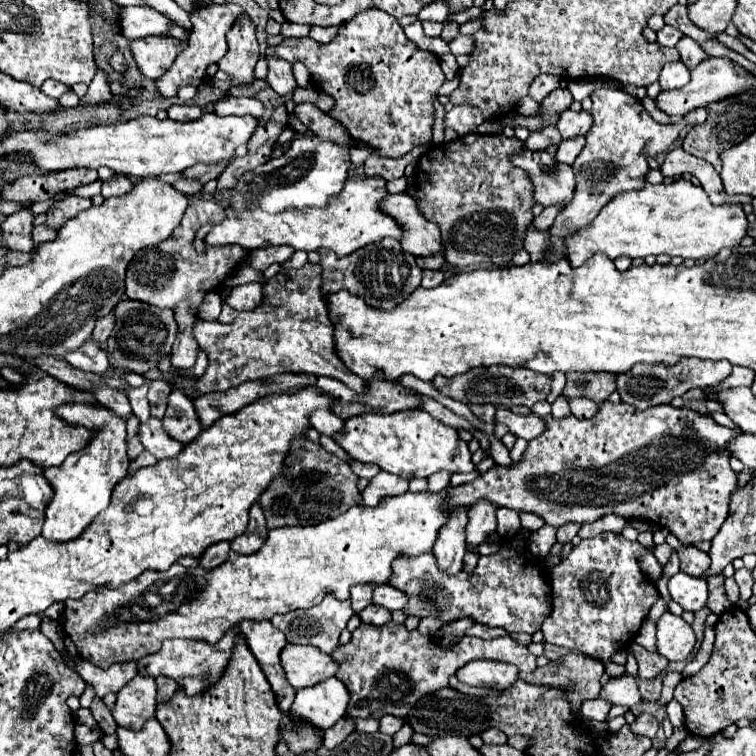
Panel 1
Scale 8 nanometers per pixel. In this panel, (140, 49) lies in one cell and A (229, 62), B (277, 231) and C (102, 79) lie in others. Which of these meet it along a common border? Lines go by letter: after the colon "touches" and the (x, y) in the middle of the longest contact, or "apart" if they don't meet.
A: apart
B: apart
C: apart

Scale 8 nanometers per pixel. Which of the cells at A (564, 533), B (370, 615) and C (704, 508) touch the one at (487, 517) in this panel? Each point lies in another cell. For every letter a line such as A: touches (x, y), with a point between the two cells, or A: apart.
A: apart
B: apart
C: touches (484, 500)

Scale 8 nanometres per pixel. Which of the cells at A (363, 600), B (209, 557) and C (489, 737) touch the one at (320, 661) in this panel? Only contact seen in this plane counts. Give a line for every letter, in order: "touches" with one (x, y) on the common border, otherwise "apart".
A: apart
B: apart
C: apart

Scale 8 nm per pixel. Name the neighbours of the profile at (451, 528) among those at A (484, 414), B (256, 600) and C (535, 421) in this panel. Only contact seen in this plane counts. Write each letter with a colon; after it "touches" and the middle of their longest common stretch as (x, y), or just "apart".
A: apart
B: touches (439, 531)
C: apart

